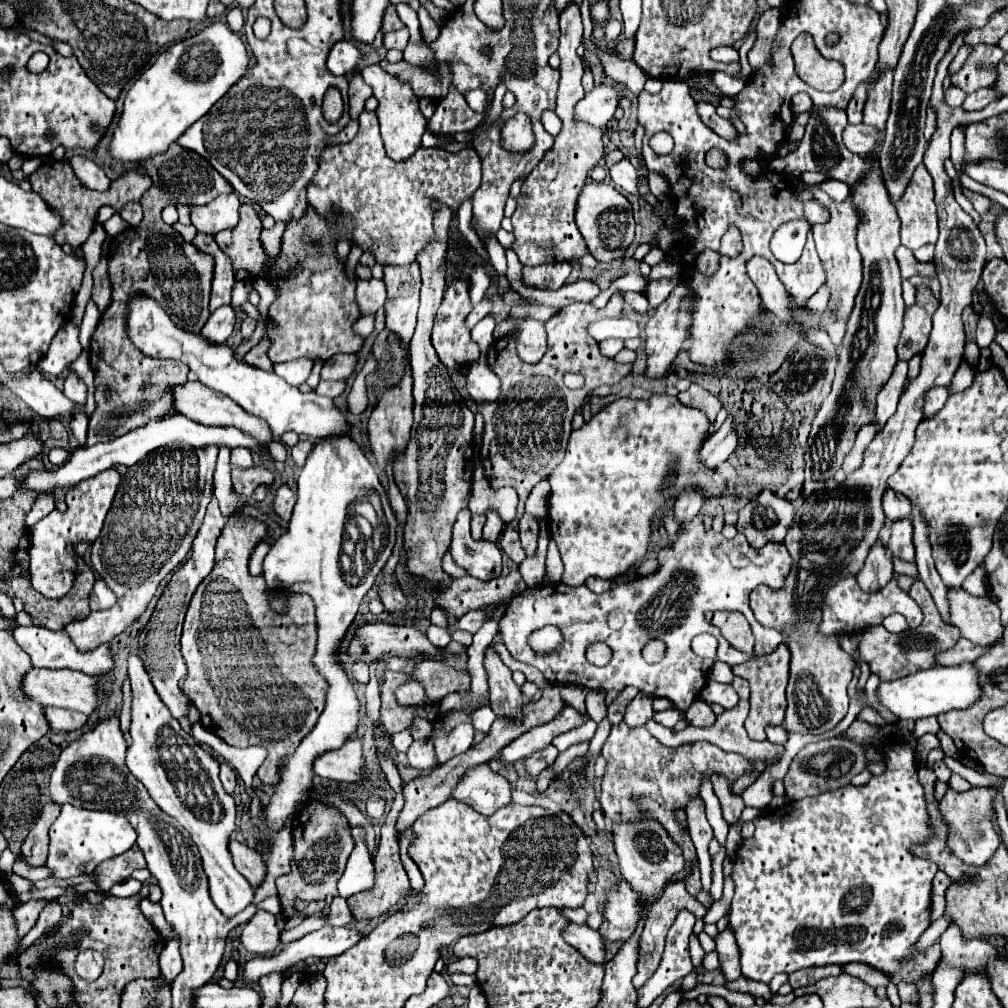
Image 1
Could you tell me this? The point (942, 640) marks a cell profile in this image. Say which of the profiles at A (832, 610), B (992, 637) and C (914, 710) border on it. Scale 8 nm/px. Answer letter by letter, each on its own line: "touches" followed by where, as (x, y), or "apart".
A: touches (920, 611)
B: touches (957, 628)
C: touches (909, 673)

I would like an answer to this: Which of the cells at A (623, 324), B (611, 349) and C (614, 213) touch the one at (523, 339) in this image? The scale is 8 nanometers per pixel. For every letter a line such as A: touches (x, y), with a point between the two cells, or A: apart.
A: apart
B: apart
C: apart

